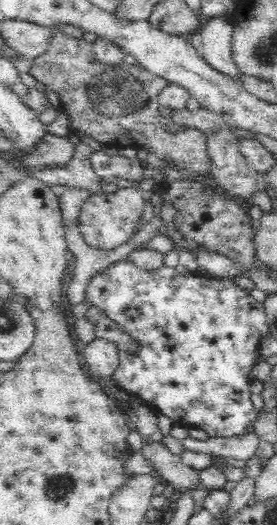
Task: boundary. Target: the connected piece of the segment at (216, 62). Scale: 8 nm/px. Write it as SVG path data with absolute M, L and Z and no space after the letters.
M217 16L187 37L194 44L201 58L215 70L231 77L242 72L232 57L232 34L234 25L228 17Z

